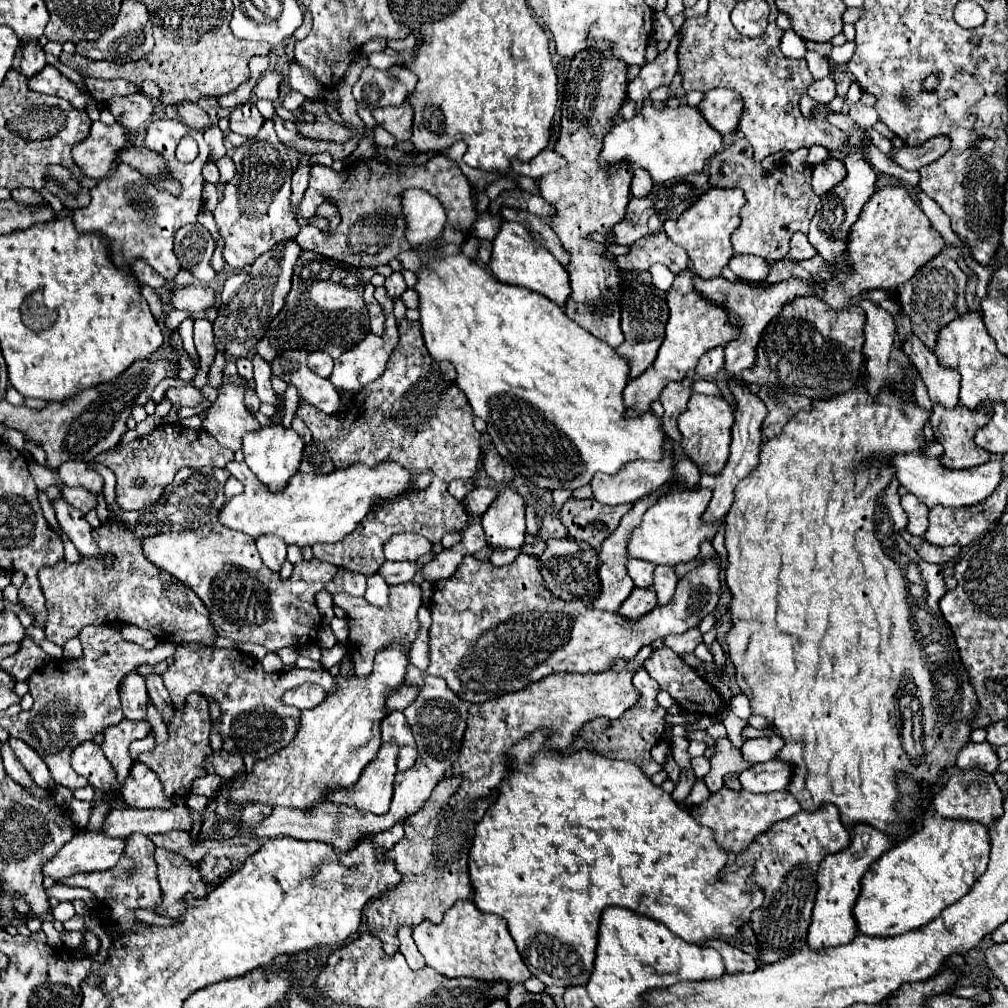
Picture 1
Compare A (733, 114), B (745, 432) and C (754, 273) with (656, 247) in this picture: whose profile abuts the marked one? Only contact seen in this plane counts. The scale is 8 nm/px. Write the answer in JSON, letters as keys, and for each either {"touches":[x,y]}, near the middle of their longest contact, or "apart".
{"A":"apart","B":"apart","C":"apart"}

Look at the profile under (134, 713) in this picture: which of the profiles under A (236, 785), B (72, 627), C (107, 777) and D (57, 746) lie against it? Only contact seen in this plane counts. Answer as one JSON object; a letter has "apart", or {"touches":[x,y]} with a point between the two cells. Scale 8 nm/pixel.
{"A":"apart","B":"apart","C":"apart","D":{"touches":[118,693]}}

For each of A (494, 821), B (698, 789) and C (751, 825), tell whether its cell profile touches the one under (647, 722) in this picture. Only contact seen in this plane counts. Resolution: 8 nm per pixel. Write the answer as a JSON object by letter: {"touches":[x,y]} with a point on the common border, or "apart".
{"A":{"touches":[607,757]},"B":"apart","C":"apart"}

